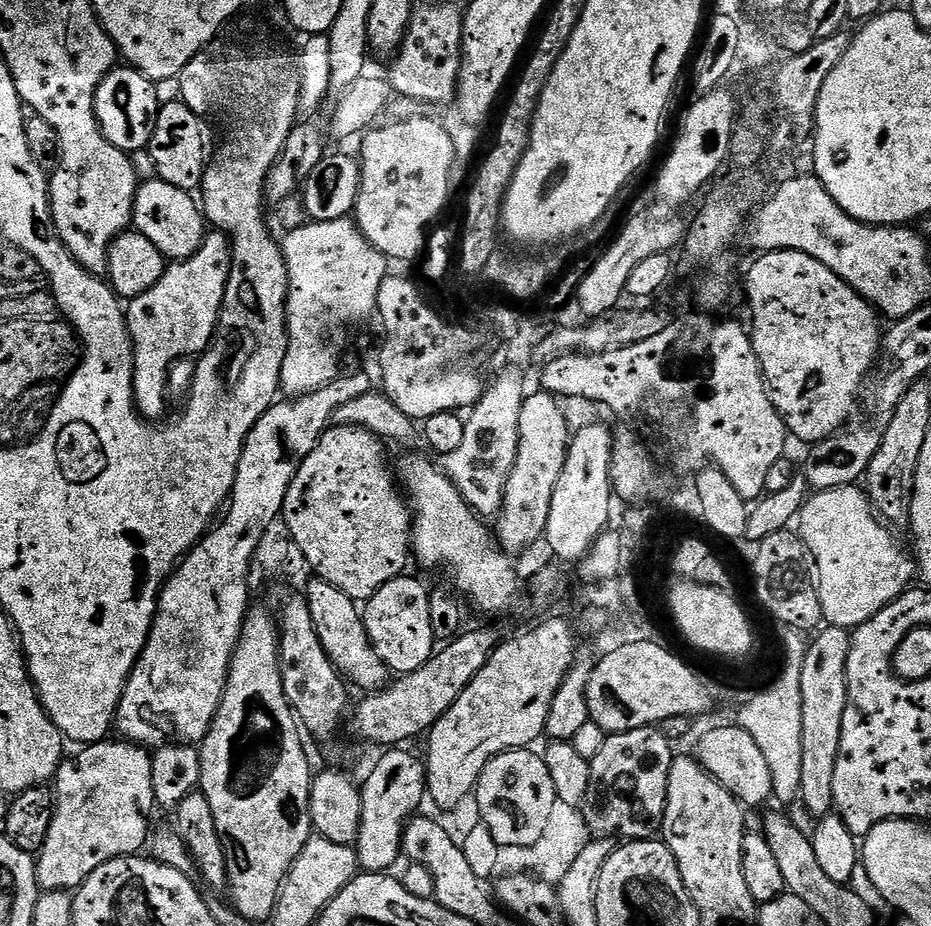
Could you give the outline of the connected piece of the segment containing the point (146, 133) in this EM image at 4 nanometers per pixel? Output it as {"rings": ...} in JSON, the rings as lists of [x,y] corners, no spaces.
{"rings":[[[117,66],[107,72],[94,98],[96,120],[102,134],[111,144],[118,146],[118,150],[129,154],[143,153],[147,149],[160,106],[155,83],[131,66]]]}

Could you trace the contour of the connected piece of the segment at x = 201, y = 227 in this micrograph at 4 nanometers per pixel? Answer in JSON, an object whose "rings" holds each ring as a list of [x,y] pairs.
{"rings":[[[151,178],[139,185],[134,198],[132,224],[135,231],[141,232],[164,256],[165,261],[175,262],[190,258],[202,246],[206,235],[206,217],[197,197],[190,192],[170,186],[170,182]]]}

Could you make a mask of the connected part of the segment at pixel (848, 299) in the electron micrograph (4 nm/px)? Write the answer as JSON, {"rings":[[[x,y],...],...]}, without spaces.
{"rings":[[[765,252],[757,255],[755,259],[756,261],[748,268],[748,277],[744,280],[744,292],[748,295],[749,306],[752,307],[750,335],[754,346],[754,354],[758,358],[760,369],[764,375],[764,383],[768,386],[768,397],[772,405],[778,410],[778,414],[783,418],[785,429],[791,435],[793,432],[798,439],[805,440],[805,445],[818,444],[821,440],[830,438],[835,432],[840,431],[853,419],[852,411],[855,410],[856,404],[858,408],[858,397],[861,395],[862,389],[873,371],[871,368],[875,364],[877,367],[878,357],[882,352],[881,317],[867,300],[863,300],[849,284],[842,282],[842,278],[838,278],[838,274],[834,274],[834,270],[830,270],[830,266],[822,266],[822,262],[818,262],[818,258],[810,258],[810,254],[802,254],[801,252]]]}

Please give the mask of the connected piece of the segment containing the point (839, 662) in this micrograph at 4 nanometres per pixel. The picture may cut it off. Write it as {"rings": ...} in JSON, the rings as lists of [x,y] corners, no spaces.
{"rings":[[[827,625],[807,645],[802,666],[802,769],[800,802],[813,819],[829,815],[833,802],[834,769],[838,746],[841,745],[842,717],[846,710],[846,658],[849,656],[851,633]]]}

